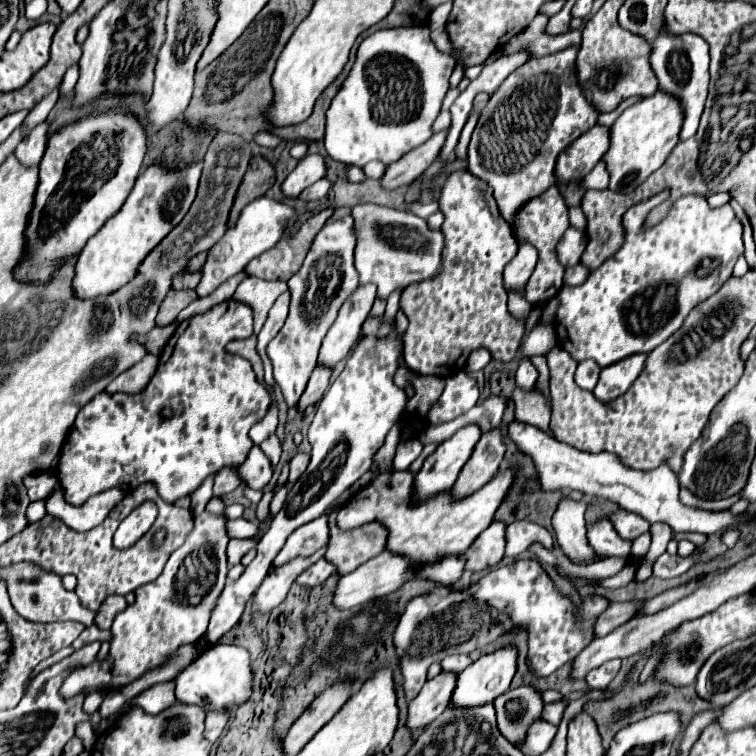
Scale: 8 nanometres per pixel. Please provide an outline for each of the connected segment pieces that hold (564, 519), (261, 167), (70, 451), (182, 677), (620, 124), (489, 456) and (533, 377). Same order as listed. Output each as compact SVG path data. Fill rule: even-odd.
M573 500L559 502L553 514L555 538L565 556L573 562L591 562L597 556L587 540L587 522L583 514L585 514L585 502L573 502Z
M255 156L243 176L243 182L237 190L237 196L235 196L235 202L231 206L231 212L229 212L229 224L235 224L243 206L247 206L249 202L253 202L255 198L261 198L275 182L275 172L273 172L273 166L263 160L261 156Z
M235 300L221 302L177 326L175 346L161 352L159 368L141 394L101 392L87 402L77 414L67 442L61 448L61 458L55 470L66 501L80 506L89 497L113 486L119 486L123 492L131 492L133 486L155 482L159 496L167 502L175 502L193 494L209 474L219 472L223 466L241 464L253 446L247 432L253 424L265 418L271 404L271 398L265 386L257 382L251 364L225 350L231 340L243 340L251 334L251 308ZM163 408L171 408L169 418L163 418Z
M211 644L203 652L199 652L185 668L181 668L175 676L175 696L187 704L199 704L205 710L215 710L223 706L239 706L251 694L251 660L249 652L235 644Z
M661 90L629 106L609 128L611 146L603 156L603 162L609 172L609 190L633 192L641 182L645 182L647 176L653 174L667 160L675 144L679 142L681 120L683 120L681 104Z
M493 430L481 436L471 458L463 466L459 478L451 488L453 498L467 498L479 488L483 488L499 470L499 462L505 454L505 444L501 440L501 432Z
M519 360L519 368L517 368L517 386L521 390L531 390L538 379L538 371L531 360Z

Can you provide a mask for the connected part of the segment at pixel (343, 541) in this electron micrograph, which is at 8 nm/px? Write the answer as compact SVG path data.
M335 509L329 515L330 540L325 558L331 560L331 564L335 564L337 568L337 574L343 576L353 572L359 564L383 552L387 530L381 524L371 522L343 532L336 524L339 511L340 509Z

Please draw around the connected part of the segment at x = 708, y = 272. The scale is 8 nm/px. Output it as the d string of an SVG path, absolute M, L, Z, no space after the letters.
M667 190L631 206L623 216L625 228L625 244L603 262L597 270L593 270L581 286L563 286L559 292L559 310L555 318L555 332L559 346L565 348L577 362L593 358L601 368L619 362L637 352L651 352L655 346L665 342L679 326L693 306L715 294L723 282L731 276L737 258L743 254L743 238L741 238L741 222L737 220L733 208L729 204L721 208L709 208L703 196L683 196L669 210L667 218L657 226L645 230L643 222L649 210L669 198Z

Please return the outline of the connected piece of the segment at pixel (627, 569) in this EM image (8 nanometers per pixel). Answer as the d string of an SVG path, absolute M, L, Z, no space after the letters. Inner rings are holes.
M626 564L624 568L613 577L600 580L599 586L601 586L601 588L609 588L609 590L627 586L627 584L634 580L636 570L637 566L635 566L635 564Z

